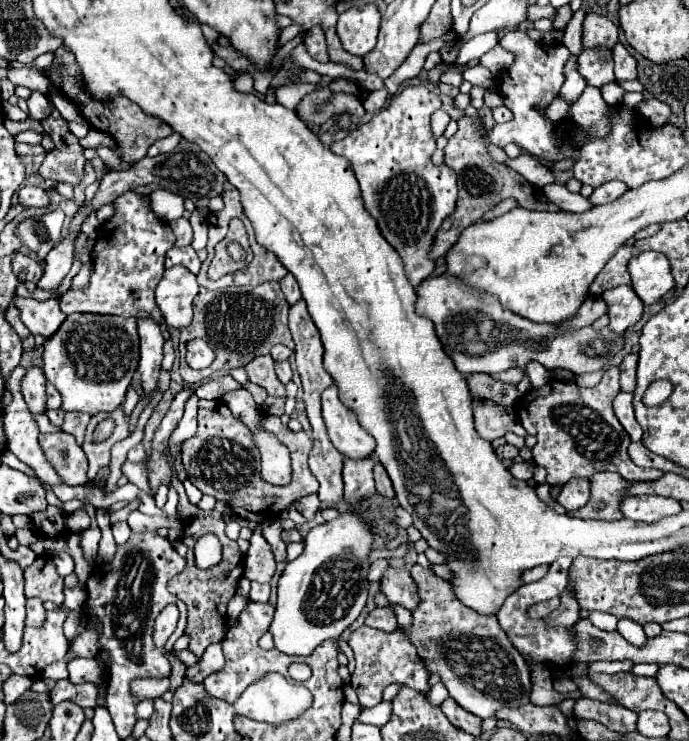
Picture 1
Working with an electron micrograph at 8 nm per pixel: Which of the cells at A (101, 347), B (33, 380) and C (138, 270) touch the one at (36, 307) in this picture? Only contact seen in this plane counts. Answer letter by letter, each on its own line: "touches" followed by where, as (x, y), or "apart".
A: touches (57, 329)
B: apart
C: touches (59, 307)

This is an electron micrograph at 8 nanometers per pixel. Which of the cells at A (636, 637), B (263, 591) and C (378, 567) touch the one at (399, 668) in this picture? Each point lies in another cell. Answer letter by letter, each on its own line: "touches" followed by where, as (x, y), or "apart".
A: apart
B: apart
C: apart

